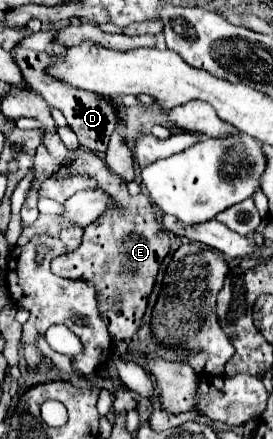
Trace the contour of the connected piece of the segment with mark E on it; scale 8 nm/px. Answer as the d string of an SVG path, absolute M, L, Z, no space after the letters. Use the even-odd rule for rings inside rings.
M80 148L74 152L78 158L74 164L60 168L58 176L90 174L98 180L98 188L108 192L122 206L108 210L104 216L84 228L82 244L74 252L68 252L52 260L52 272L62 278L90 280L98 292L98 306L102 320L114 340L128 340L142 324L142 316L148 306L148 298L156 284L162 260L170 252L170 238L162 226L158 226L156 210L148 196L130 196L126 182L108 170L108 166L90 150ZM160 228L160 230L158 230Z

